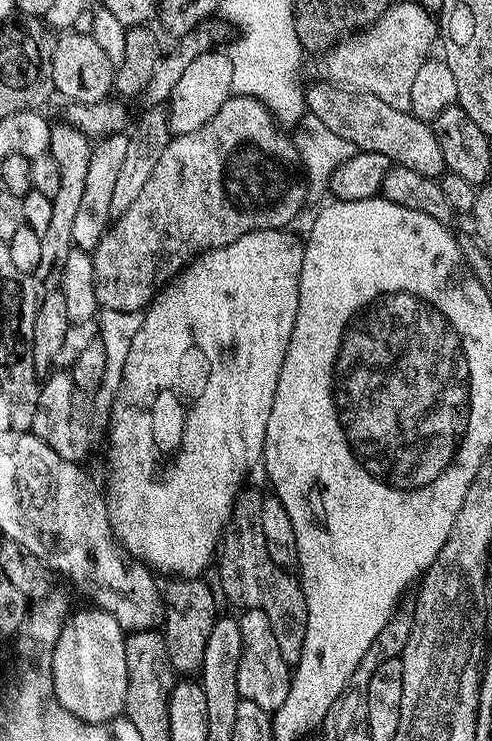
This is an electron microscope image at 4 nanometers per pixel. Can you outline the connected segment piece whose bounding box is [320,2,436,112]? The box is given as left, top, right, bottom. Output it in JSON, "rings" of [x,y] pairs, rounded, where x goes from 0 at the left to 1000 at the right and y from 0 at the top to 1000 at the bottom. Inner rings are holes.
{"rings":[[[813,3],[776,18],[744,40],[734,40],[697,54],[681,65],[657,72],[650,97],[661,109],[717,121],[750,124],[801,143],[801,148],[835,151],[835,121],[841,104],[872,80],[878,58],[886,54],[880,18],[860,4]]]}

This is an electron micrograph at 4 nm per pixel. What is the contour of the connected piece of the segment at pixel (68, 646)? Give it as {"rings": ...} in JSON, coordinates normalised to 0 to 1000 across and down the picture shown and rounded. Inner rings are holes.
{"rings":[[[211,822],[154,825],[132,838],[118,866],[102,884],[112,937],[136,961],[163,972],[211,976],[238,970],[254,958],[262,934],[262,904],[256,899],[254,849]]]}

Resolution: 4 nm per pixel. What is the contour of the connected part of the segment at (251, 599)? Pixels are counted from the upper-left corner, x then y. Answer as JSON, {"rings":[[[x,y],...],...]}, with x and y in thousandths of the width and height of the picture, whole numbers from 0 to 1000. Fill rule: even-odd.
{"rings":[[[504,657],[480,671],[472,700],[463,704],[461,717],[443,740],[445,798],[455,798],[476,814],[490,814],[496,821],[533,823],[541,834],[549,834],[549,845],[557,845],[557,861],[565,861],[565,877],[573,877],[573,888],[606,893],[618,881],[618,862],[626,849],[626,806],[612,784],[591,771],[561,762],[557,753],[549,753],[528,698],[537,673],[524,660]]]}

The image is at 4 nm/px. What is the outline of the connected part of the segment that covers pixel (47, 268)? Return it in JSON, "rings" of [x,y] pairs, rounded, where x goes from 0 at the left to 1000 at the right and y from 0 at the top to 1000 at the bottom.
{"rings":[[[136,165],[106,167],[102,175],[102,197],[98,205],[110,213],[120,231],[118,262],[110,262],[106,277],[110,289],[106,290],[102,305],[93,309],[93,316],[85,318],[85,354],[67,364],[65,374],[77,378],[77,389],[102,391],[110,379],[120,374],[124,364],[134,359],[134,348],[150,337],[146,332],[146,310],[150,294],[159,285],[159,278],[167,273],[167,262],[175,252],[175,233],[183,224],[183,211],[187,208],[189,190],[163,173]]]}

